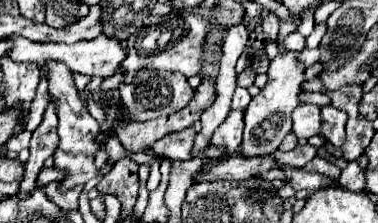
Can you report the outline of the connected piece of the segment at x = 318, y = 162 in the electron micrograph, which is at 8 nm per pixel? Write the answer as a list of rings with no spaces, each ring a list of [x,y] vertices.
[[[313,158],[307,166],[305,166],[305,170],[309,170],[309,172],[317,172],[317,174],[323,174],[323,176],[327,176],[329,180],[339,180],[339,174],[341,174],[341,170],[335,166],[335,164],[331,164],[331,162],[327,162],[325,158]]]

